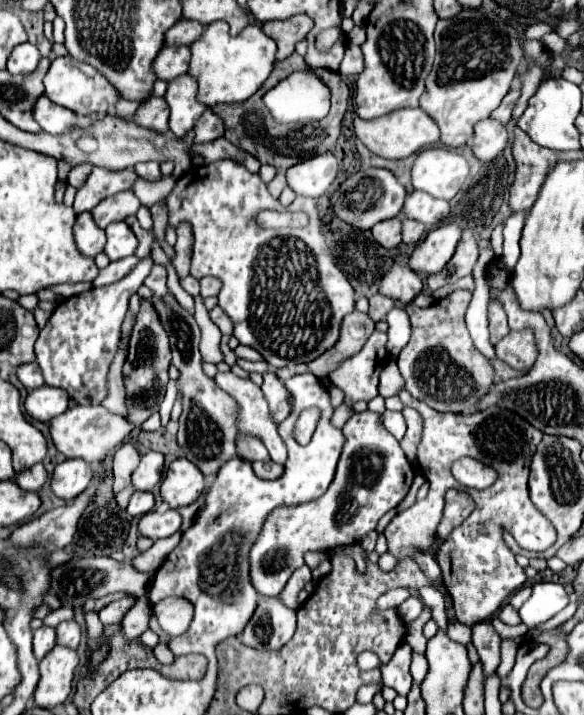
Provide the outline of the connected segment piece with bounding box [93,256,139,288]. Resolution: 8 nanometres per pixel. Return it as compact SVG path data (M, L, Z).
M135 256L111 262L107 268L99 270L99 276L93 280L93 286L99 288L99 286L107 286L107 284L113 284L113 282L121 280L137 262L139 262L139 258L135 258Z

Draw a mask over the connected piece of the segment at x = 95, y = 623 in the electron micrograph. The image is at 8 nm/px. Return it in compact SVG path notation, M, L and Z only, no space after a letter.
M85 612L85 620L87 620L87 634L91 640L101 638L101 630L105 630L105 626L99 622L97 612Z

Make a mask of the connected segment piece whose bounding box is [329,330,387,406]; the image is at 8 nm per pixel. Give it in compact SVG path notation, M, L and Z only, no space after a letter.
M375 330L355 356L341 362L339 368L329 374L329 380L345 392L345 402L349 406L357 400L369 402L377 396L379 372L387 362L385 342L387 334Z

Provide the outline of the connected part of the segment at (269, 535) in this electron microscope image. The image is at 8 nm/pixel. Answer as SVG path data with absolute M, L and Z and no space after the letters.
M355 412L343 426L345 446L337 472L327 492L305 504L279 506L269 512L257 542L249 550L251 584L261 596L277 596L283 592L291 572L303 566L303 552L327 550L355 544L367 532L375 530L379 518L395 508L413 482L413 468L407 462L399 442L383 428L381 416L375 412Z

